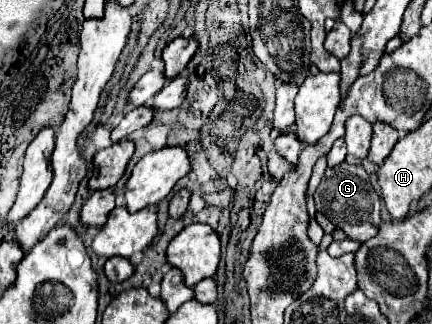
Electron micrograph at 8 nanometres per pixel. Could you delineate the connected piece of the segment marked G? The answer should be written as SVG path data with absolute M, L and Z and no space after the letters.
M342 162L334 168L326 168L322 182L314 192L316 210L322 212L336 228L344 230L348 238L366 242L370 236L378 232L380 226L380 198L372 188L368 174L362 166Z

